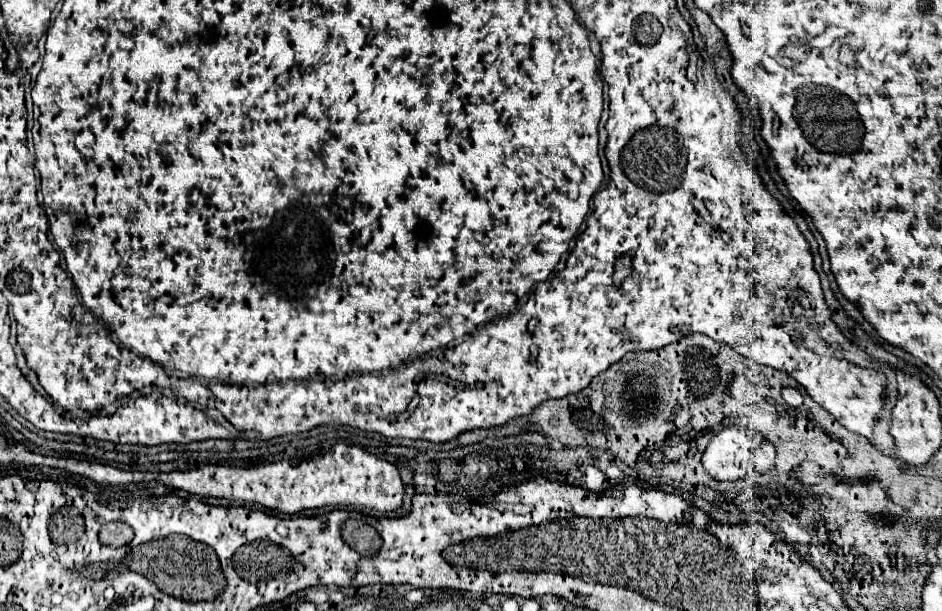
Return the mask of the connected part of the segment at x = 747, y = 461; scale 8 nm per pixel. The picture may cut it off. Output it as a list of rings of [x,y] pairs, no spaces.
[[[730,427],[718,433],[702,455],[706,473],[716,481],[738,481],[752,469],[752,453],[764,437],[746,427]]]

